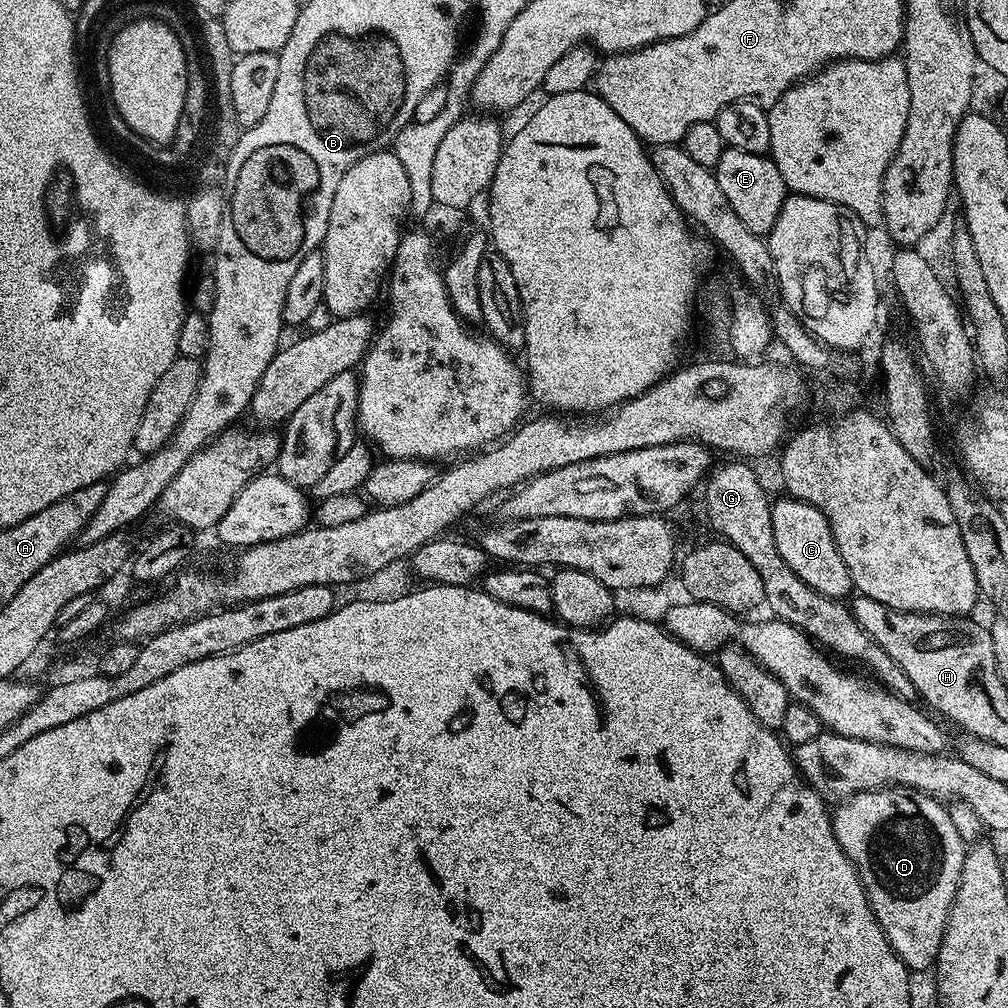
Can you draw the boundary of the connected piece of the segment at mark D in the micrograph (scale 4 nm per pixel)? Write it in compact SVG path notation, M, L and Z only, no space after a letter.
M875 788L854 794L835 805L832 825L838 846L842 846L846 858L850 858L860 873L860 881L868 891L868 900L890 946L912 972L929 971L935 965L936 955L942 946L944 923L948 920L948 911L956 897L966 851L964 839L958 834L954 822L950 822L947 807L934 797L913 788Z

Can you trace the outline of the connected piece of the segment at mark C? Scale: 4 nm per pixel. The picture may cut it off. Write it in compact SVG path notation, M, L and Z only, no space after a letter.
M791 498L783 499L778 502L776 500L771 505L774 541L777 543L778 553L782 554L786 565L794 570L798 578L819 594L834 600L847 597L853 591L850 570L846 570L842 554L838 554L838 546L834 542L834 534L830 530L828 519L806 502Z

